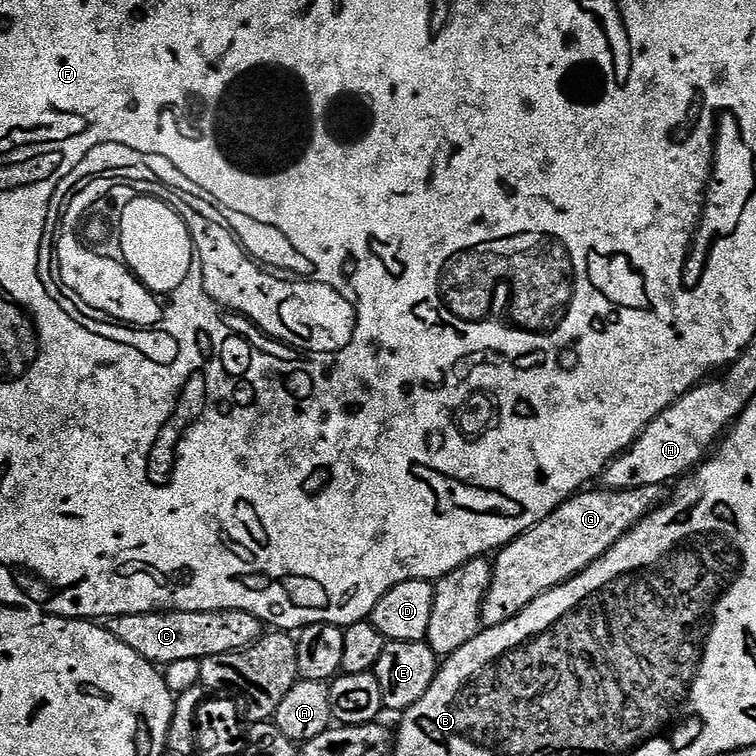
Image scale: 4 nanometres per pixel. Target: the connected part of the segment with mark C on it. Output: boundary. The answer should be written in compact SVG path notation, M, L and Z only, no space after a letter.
M147 612L146 614L122 614L121 616L107 617L106 627L118 642L126 642L130 650L142 654L151 664L163 666L170 662L183 662L185 658L195 660L205 660L214 654L226 654L227 652L237 652L243 648L248 648L252 644L257 644L261 636L265 635L265 625L261 624L254 614L245 612Z

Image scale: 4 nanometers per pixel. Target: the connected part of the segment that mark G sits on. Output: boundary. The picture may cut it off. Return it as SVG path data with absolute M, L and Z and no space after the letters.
M658 484L621 492L588 491L592 490L577 492L565 504L558 505L546 518L542 518L542 522L538 522L495 553L492 581L486 590L486 598L480 611L480 622L484 628L510 622L510 618L530 606L534 598L586 570L586 566L602 558L606 550L610 550L614 542L618 542L618 538L625 536L666 496L665 489Z

